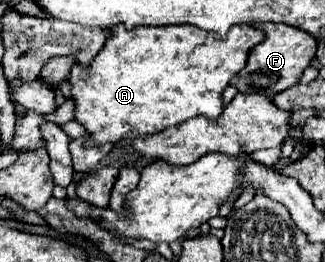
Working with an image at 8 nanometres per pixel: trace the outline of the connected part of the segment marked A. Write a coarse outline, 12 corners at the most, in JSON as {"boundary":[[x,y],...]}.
{"boundary":[[112,27],[68,75],[86,147],[222,113],[262,33]]}

